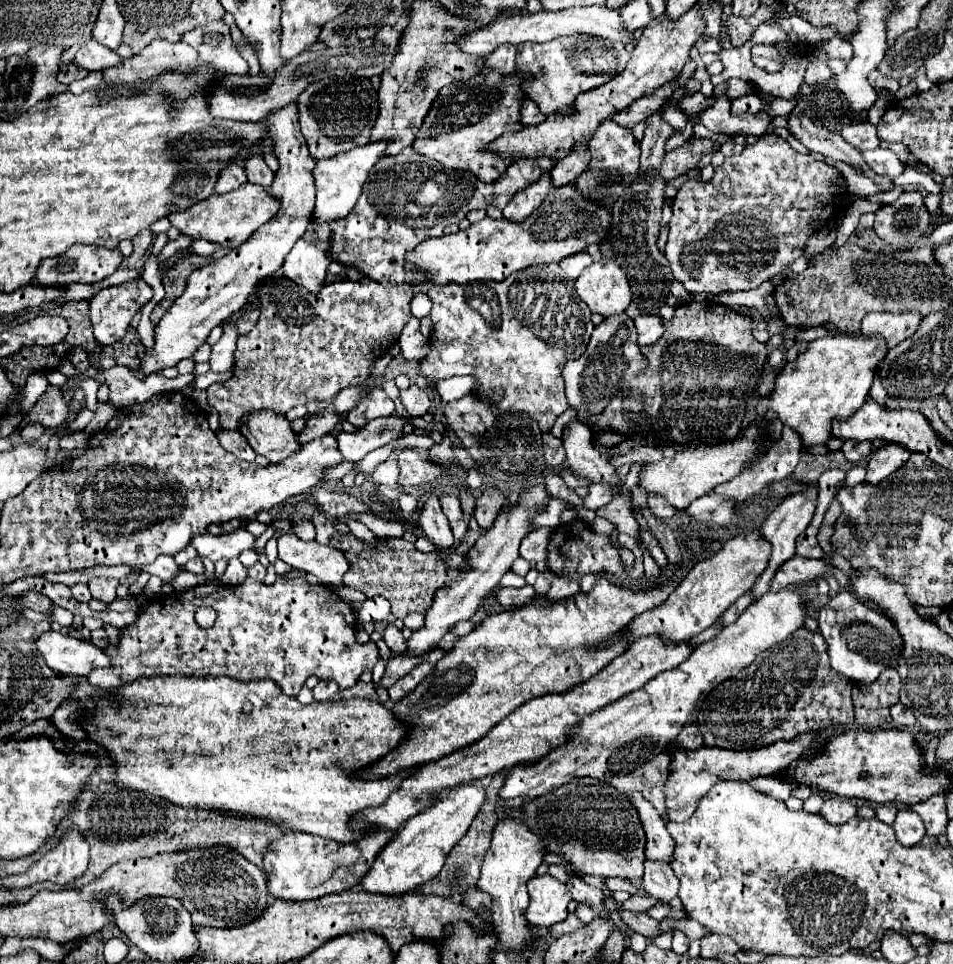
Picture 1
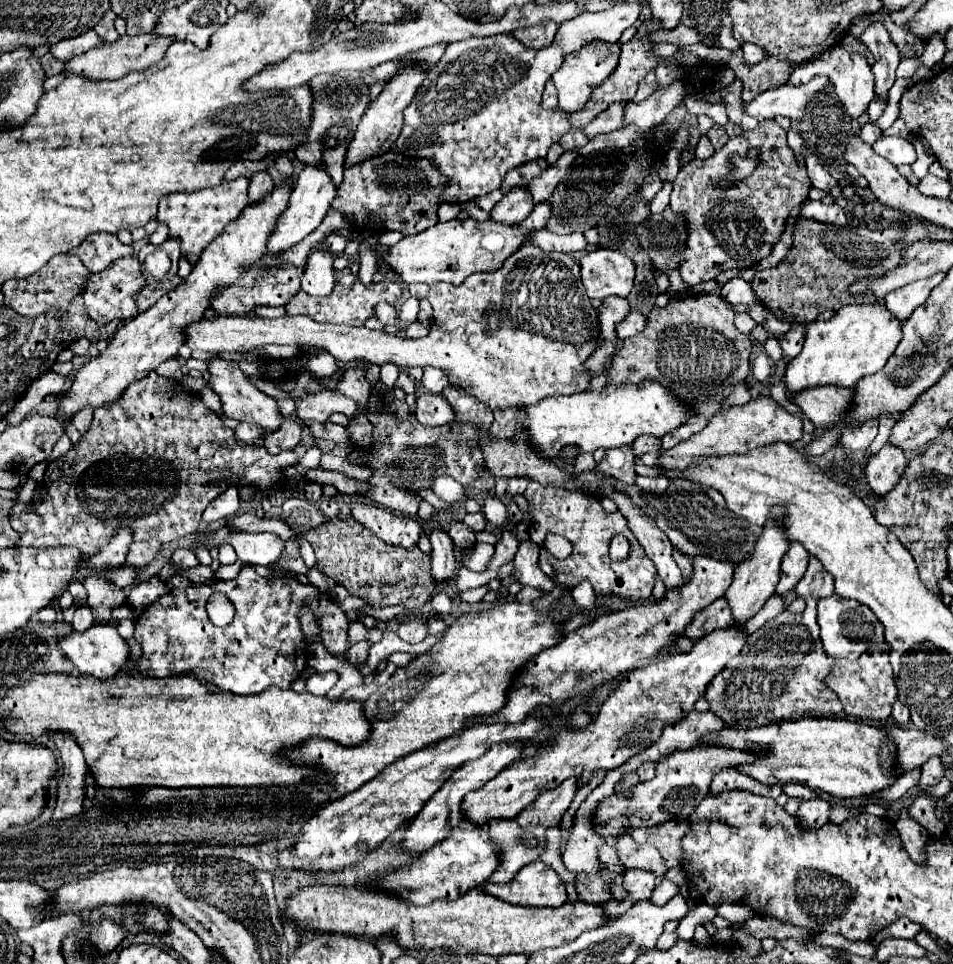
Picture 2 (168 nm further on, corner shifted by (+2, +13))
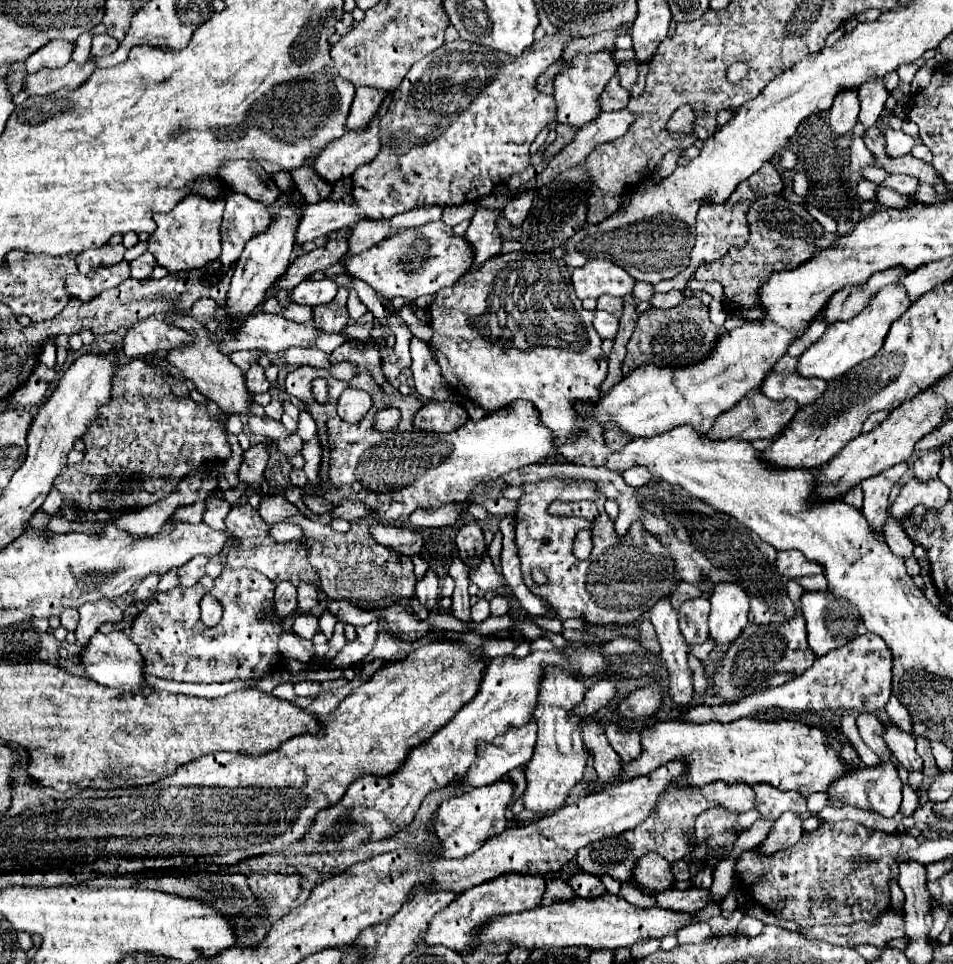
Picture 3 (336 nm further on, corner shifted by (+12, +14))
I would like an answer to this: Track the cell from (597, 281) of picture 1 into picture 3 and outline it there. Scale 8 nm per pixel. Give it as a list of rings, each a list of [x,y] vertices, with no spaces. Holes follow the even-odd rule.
[[[588,260],[582,268],[572,272],[572,286],[580,300],[584,298],[600,298],[602,294],[610,296],[626,296],[634,288],[634,278],[612,264],[610,260]]]

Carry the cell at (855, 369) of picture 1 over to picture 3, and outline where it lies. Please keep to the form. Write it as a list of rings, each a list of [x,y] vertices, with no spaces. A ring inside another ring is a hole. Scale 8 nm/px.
[[[894,282],[894,284],[888,284],[888,286],[880,288],[870,298],[870,302],[864,306],[864,310],[860,314],[856,314],[848,322],[838,322],[838,324],[832,324],[832,326],[826,328],[822,338],[816,340],[800,356],[798,374],[816,376],[816,378],[822,378],[822,380],[834,380],[834,378],[842,376],[844,372],[848,372],[850,368],[854,368],[856,364],[876,356],[878,350],[884,344],[884,338],[890,330],[890,324],[894,320],[898,320],[910,308],[910,304],[912,304],[912,300],[908,298],[906,288],[900,282]]]

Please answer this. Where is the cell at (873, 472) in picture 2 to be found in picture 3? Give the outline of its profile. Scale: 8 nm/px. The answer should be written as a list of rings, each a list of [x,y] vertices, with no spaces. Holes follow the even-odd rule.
[[[902,462],[902,464],[896,464],[878,476],[866,478],[862,482],[862,490],[864,490],[862,514],[868,520],[870,528],[878,534],[882,534],[882,528],[888,520],[888,494],[906,470],[908,470],[908,464]]]

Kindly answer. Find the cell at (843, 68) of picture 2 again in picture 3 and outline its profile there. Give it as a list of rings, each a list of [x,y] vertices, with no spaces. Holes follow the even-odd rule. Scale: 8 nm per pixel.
[[[840,92],[830,108],[830,126],[840,138],[850,134],[858,122],[858,92]]]

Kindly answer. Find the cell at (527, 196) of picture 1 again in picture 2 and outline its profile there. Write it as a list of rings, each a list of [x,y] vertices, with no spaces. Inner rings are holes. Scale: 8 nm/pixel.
[[[514,187],[502,197],[502,201],[496,203],[496,207],[490,211],[490,217],[506,225],[516,225],[530,215],[532,207],[534,203],[530,191],[526,187]]]

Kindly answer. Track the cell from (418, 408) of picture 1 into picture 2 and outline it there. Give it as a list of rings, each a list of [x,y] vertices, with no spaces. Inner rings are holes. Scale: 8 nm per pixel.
[[[420,393],[416,397],[414,417],[422,425],[430,425],[430,427],[450,425],[454,421],[454,411],[444,397],[434,395],[434,393]]]

